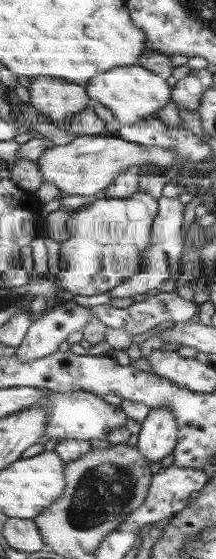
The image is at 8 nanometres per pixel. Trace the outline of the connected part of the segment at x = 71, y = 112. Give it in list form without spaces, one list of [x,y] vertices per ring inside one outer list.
[[[43,75],[31,77],[29,81],[29,102],[55,124],[63,126],[92,107],[92,98],[80,84]]]

